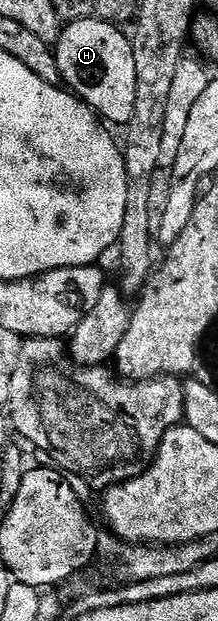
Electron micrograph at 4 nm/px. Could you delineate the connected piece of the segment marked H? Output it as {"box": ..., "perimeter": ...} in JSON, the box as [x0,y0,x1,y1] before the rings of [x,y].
{"box":[56,20,136,126],"perimeter":[[[71,20],[63,27],[56,45],[62,84],[93,108],[103,121],[119,126],[130,123],[136,106],[134,45],[131,37],[122,32],[125,31],[121,27],[99,20]]]}

